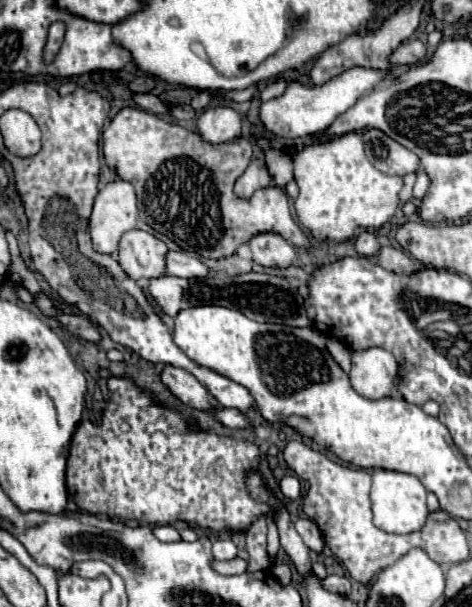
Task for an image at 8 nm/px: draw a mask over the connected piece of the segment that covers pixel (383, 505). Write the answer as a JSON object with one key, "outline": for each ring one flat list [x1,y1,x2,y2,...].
{"outline":[[373,470,373,486,371,486,373,524,391,534,409,534,421,530,429,514,425,496,427,490,415,476,391,472,391,470]]}

